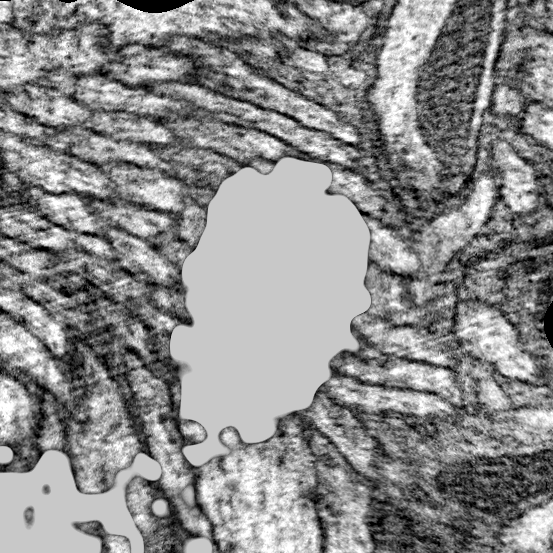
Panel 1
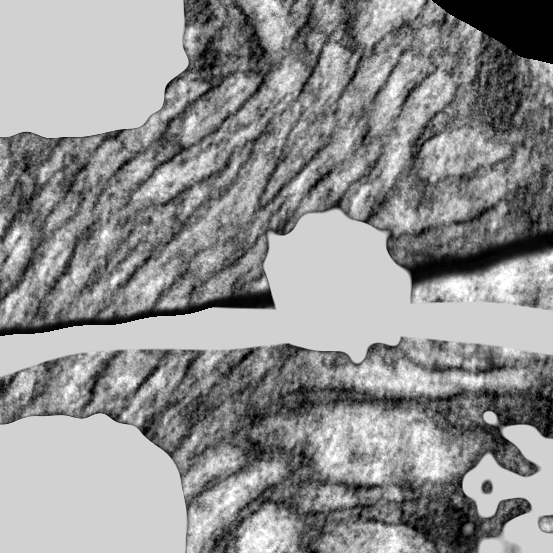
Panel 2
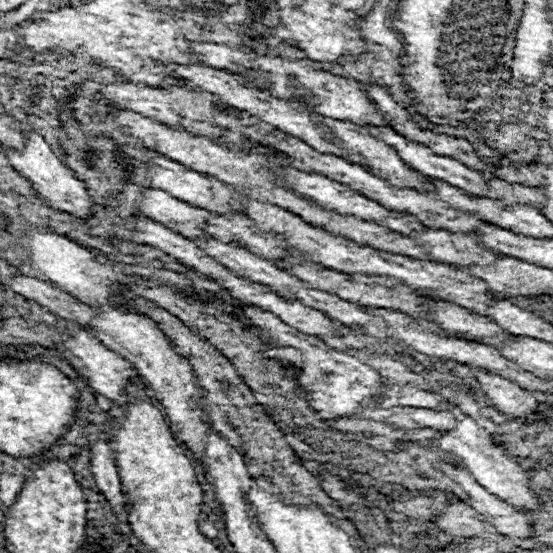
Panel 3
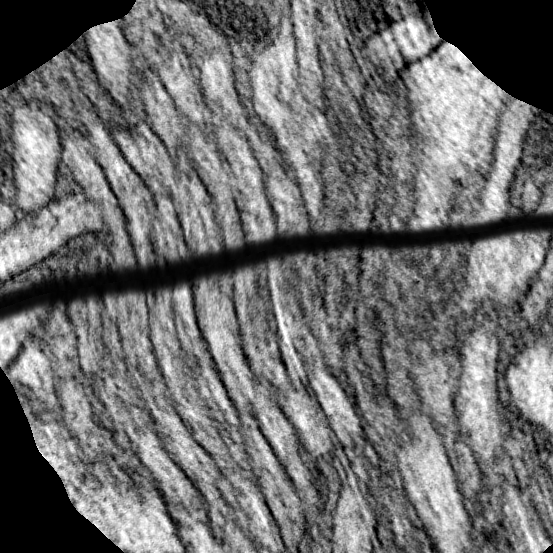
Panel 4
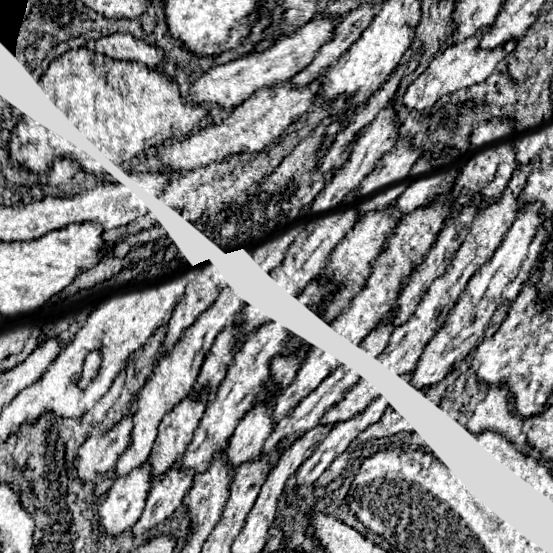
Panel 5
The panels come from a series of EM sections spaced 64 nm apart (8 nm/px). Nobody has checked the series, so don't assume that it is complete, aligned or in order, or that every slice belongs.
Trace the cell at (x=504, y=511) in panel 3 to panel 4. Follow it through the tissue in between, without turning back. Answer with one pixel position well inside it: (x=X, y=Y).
(x=304, y=9)

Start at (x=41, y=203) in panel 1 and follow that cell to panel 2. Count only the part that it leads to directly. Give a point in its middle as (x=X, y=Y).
(x=125, y=372)

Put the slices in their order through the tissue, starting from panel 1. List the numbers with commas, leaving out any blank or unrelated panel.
1, 2, 4, 5, 3

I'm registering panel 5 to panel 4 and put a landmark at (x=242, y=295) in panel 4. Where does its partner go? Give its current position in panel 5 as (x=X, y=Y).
(x=321, y=248)

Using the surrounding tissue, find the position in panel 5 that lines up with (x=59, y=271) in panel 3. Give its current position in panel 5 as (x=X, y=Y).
(x=354, y=67)

